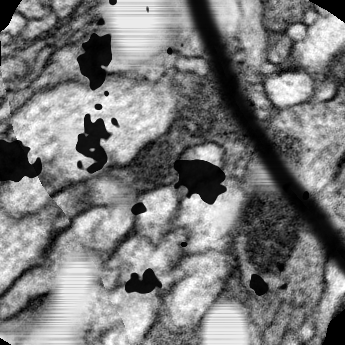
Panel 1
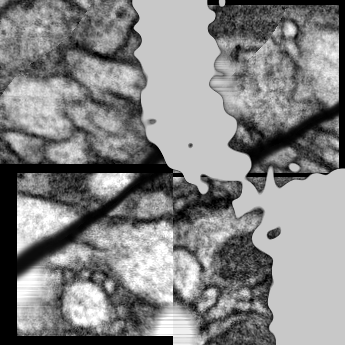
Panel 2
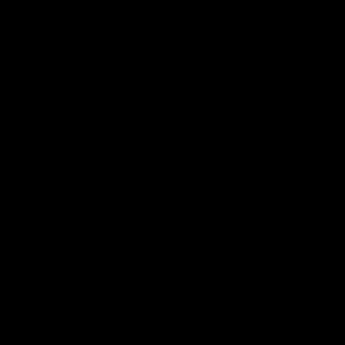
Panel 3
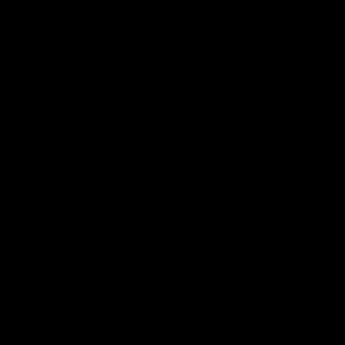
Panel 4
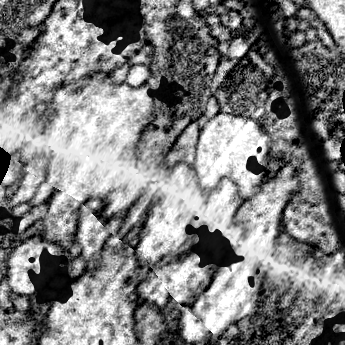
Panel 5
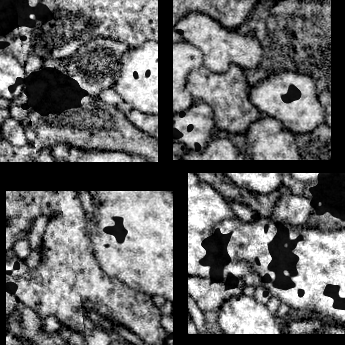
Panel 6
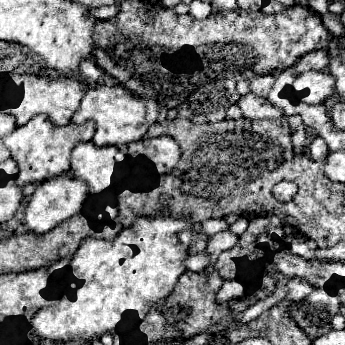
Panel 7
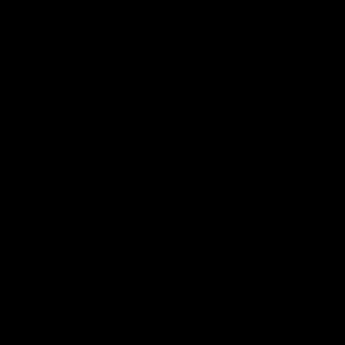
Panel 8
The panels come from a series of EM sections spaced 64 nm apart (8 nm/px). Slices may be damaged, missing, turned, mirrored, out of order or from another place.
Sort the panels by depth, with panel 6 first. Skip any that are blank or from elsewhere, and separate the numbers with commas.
6, 5, 2, 1, 7

